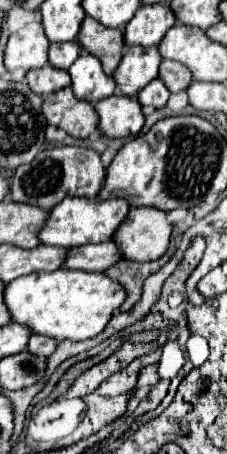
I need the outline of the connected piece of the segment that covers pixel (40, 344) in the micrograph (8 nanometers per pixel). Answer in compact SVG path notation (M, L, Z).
M31 337L29 339L29 351L33 355L43 355L43 357L49 357L57 347L57 341L49 339L49 337Z

